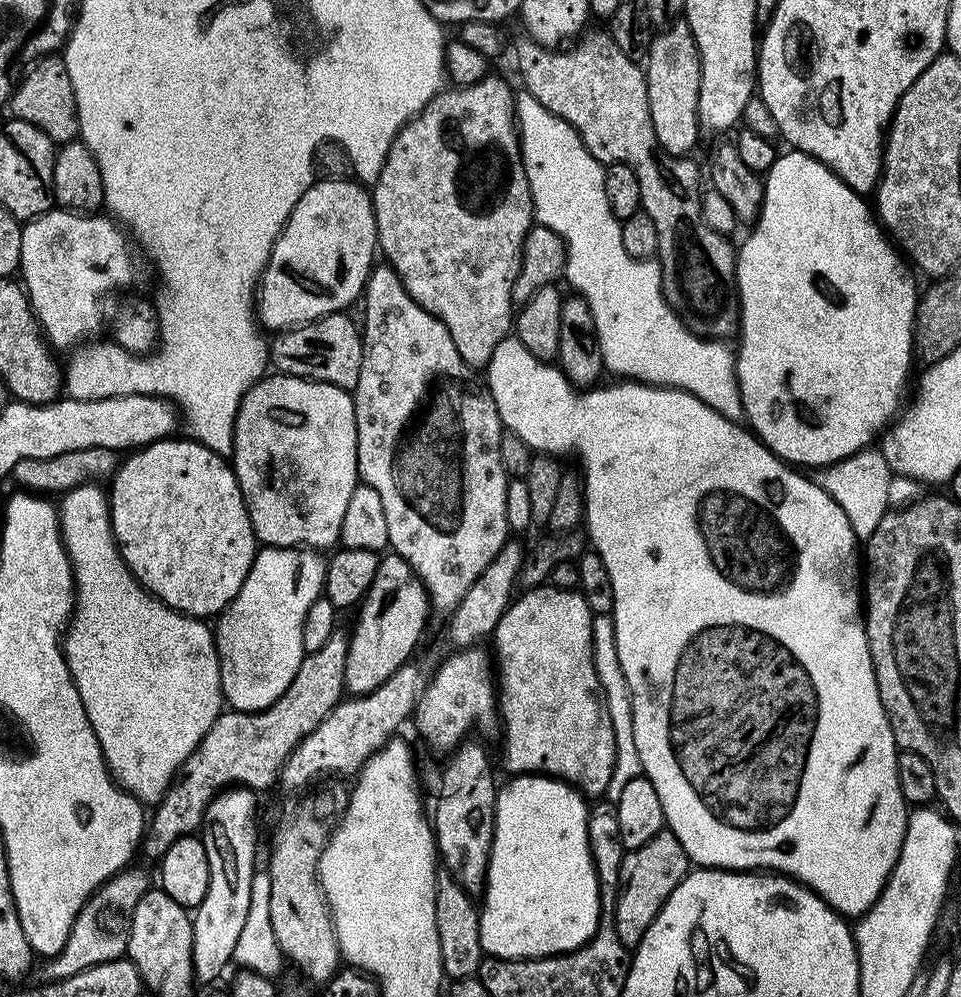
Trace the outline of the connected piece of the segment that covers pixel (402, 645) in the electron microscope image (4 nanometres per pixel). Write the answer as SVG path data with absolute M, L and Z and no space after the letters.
M381 555L378 572L374 574L374 582L370 582L370 590L360 601L358 611L355 613L356 625L350 628L344 675L344 690L349 697L365 696L378 690L378 686L382 686L382 682L386 682L390 674L394 674L413 659L412 651L419 646L420 639L424 636L424 627L428 624L428 612L430 613L428 591L416 576L416 571L398 555Z

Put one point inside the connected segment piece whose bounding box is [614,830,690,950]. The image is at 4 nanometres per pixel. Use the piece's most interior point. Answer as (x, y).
(650, 873)

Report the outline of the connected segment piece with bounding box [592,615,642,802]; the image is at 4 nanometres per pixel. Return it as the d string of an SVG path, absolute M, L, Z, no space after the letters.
M611 615L592 617L592 657L596 673L600 679L600 685L604 691L604 699L608 701L608 713L614 726L614 738L616 739L616 761L614 762L614 774L610 778L606 796L611 801L616 801L622 794L622 790L634 778L642 775L640 759L638 758L638 746L634 746L634 714L632 713L632 699L626 686L626 678L622 674L622 666L618 662L618 646L616 645L616 627Z

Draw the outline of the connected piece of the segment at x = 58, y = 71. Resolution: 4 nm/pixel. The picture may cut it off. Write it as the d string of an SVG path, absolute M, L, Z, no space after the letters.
M53 54L37 60L19 77L10 97L11 108L11 115L15 119L30 122L30 126L38 126L38 130L42 130L42 134L46 134L53 145L68 144L79 137L80 123L74 86L70 86L70 74L59 55Z

